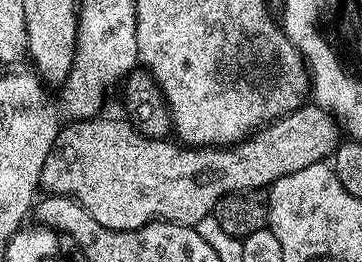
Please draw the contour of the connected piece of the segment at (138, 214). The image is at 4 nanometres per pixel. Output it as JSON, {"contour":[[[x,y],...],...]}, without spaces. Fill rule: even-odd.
{"contour":[[[307,103],[295,113],[262,126],[245,141],[225,147],[187,147],[177,140],[146,138],[126,119],[109,121],[106,115],[67,124],[58,130],[58,140],[46,156],[41,188],[55,197],[71,197],[85,207],[104,227],[116,231],[139,229],[150,221],[171,221],[197,227],[200,219],[211,216],[218,200],[229,193],[249,189],[265,190],[284,175],[323,164],[340,144],[340,126],[333,113],[317,103]]]}

